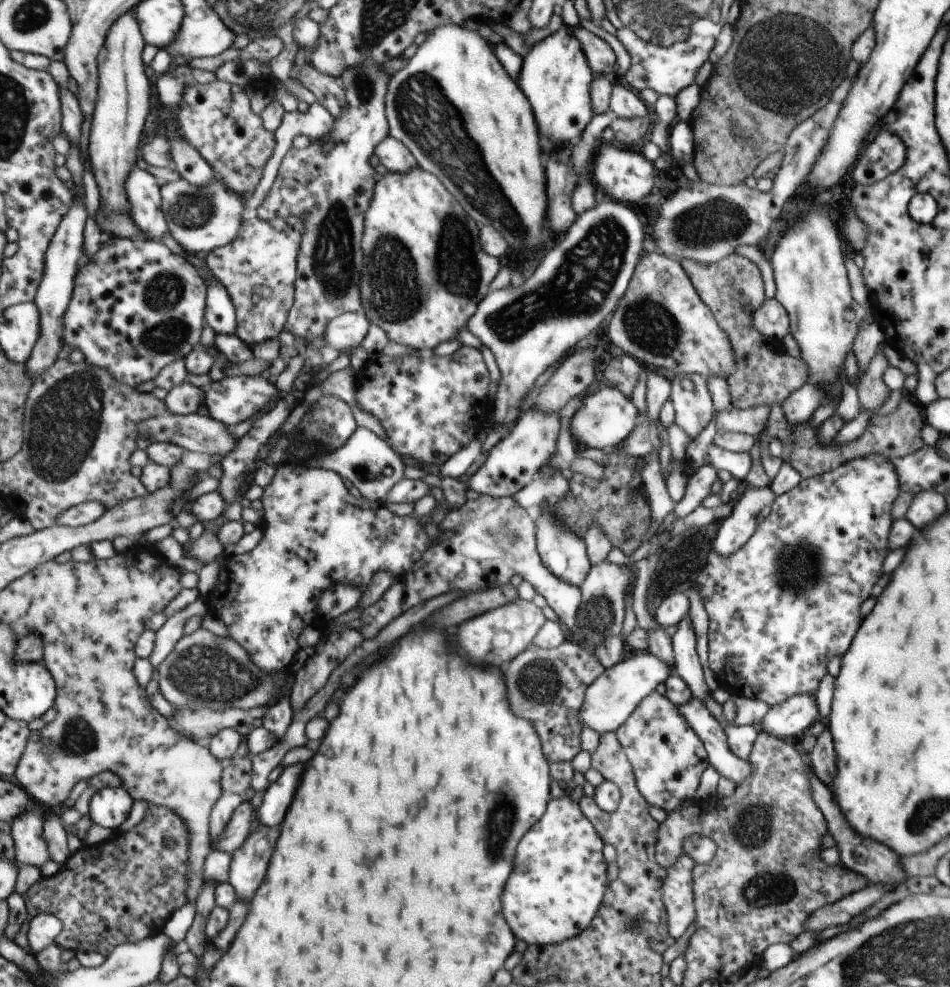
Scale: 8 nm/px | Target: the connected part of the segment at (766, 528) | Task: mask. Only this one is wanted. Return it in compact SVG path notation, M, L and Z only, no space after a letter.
M872 454L866 457L857 457L838 466L838 469L823 473L817 477L802 479L797 488L778 496L770 508L770 514L764 518L762 524L758 524L755 534L750 541L730 557L722 557L711 550L706 567L697 579L696 585L702 601L705 602L705 610L709 617L707 631L709 645L709 667L714 673L718 687L730 693L732 698L747 697L764 702L768 707L781 705L787 699L795 695L809 695L816 697L816 690L820 680L826 676L826 664L834 656L843 657L853 644L852 638L861 628L862 616L860 616L860 604L870 598L870 592L874 584L880 580L884 572L883 563L891 552L889 544L891 527L893 526L892 508L899 498L901 482L892 459L881 455Z

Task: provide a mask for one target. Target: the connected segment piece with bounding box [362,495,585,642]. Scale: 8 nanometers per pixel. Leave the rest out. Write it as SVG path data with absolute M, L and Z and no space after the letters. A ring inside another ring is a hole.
M481 495L476 500L468 500L463 506L449 512L448 517L440 525L440 529L452 532L452 536L428 548L418 560L414 572L402 578L402 584L392 584L378 604L364 610L362 634L366 634L366 640L374 638L388 622L392 622L402 612L438 594L460 590L460 586L462 590L470 590L470 594L474 594L474 590L488 590L494 586L510 585L514 582L514 578L518 577L530 583L536 593L544 597L549 608L554 610L562 622L570 627L572 632L568 636L569 639L581 642L581 638L585 637L581 634L580 624L576 620L582 603L579 588L558 579L545 566L537 550L536 523L514 498ZM434 570L442 578L446 578L446 582L450 584L448 590L432 588ZM410 576L412 576L412 582L410 582Z

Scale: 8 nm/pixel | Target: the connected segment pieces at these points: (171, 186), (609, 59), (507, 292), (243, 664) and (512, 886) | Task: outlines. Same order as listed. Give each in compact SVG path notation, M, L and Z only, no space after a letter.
M220 176L206 187L194 185L183 178L168 184L163 183L162 195L169 230L186 250L210 254L233 244L241 236L246 222L247 198L232 191Z
M581 26L570 27L576 38L580 40L585 58L592 68L593 72L598 75L612 74L614 66L617 64L615 53L612 48L604 41L588 32Z
M600 197L597 204L594 204L592 208L588 211L582 212L577 216L577 220L574 222L572 228L566 232L566 236L562 238L562 244L556 244L552 250L548 250L548 254L546 254L546 260L540 262L540 265L528 278L521 287L514 287L512 284L507 288L497 289L491 291L490 294L486 296L481 302L480 306L478 306L478 311L470 318L470 322L468 322L468 328L475 337L478 337L480 341L482 341L482 345L488 347L490 352L494 355L494 359L496 359L496 364L498 365L498 369L500 369L501 373L501 384L498 386L498 391L494 396L494 408L492 411L492 416L494 416L494 420L501 425L510 425L511 428L516 424L516 420L520 418L522 414L520 400L522 397L528 392L528 388L532 388L534 386L534 382L536 382L536 378L546 370L546 368L552 367L552 364L556 364L570 348L576 348L576 344L584 338L584 336L588 336L590 332L594 332L612 312L614 312L614 308L616 308L616 304L619 304L620 298L625 296L627 293L628 282L631 282L633 279L632 274L634 273L634 266L637 266L638 258L640 258L640 254L642 254L642 244L644 244L644 228L642 228L642 224L640 224L640 220L638 220L638 214L630 208L628 203L620 203L619 201L614 201L613 199L606 197Z
M204 628L191 636L186 635L161 665L159 672L161 692L178 709L209 707L220 711L233 707L251 710L272 706L279 702L286 680L293 675L285 671L274 675L261 671L242 644Z
M570 793L563 795L561 798L554 798L548 802L548 808L539 822L536 822L520 840L517 845L517 850L514 858L514 865L512 874L504 886L504 892L502 892L502 914L510 926L510 931L518 938L518 940L524 941L527 945L537 946L550 946L558 945L559 943L569 941L573 937L576 937L579 933L582 933L586 928L592 925L594 916L598 912L598 908L602 903L605 891L610 886L610 858L606 858L606 842L602 840L600 834L593 826L591 820L582 812L580 802L573 800Z

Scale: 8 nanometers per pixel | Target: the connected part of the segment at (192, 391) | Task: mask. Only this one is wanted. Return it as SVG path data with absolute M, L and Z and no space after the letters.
M188 381L174 388L165 399L165 404L173 415L192 415L200 410L202 404L206 406L206 400L205 388L198 388Z

